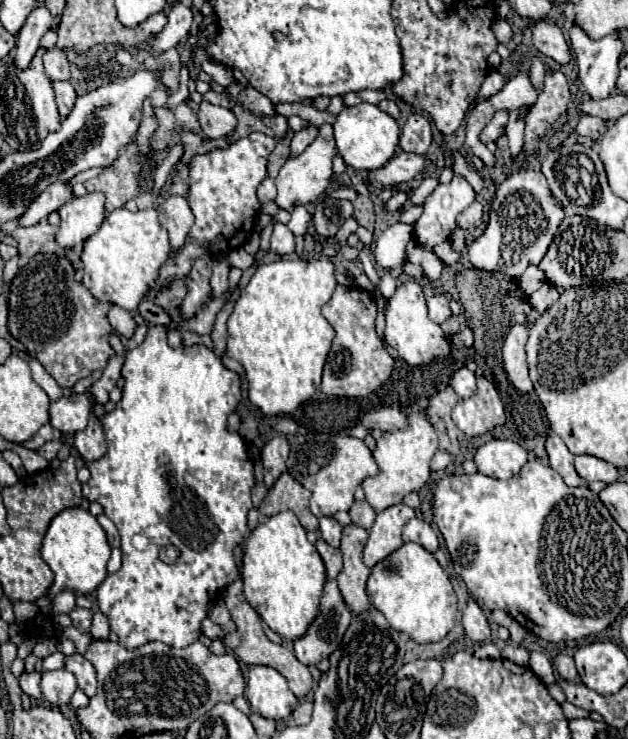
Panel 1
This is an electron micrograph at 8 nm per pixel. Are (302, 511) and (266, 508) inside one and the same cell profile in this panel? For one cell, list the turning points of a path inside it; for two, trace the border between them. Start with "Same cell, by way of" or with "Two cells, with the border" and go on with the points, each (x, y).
Same cell, by way of (295, 505)

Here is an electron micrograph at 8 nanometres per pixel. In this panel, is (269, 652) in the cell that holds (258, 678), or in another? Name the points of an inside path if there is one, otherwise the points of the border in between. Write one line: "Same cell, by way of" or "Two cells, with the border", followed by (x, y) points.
Two cells, with the border (252, 665), (270, 666), (270, 668), (280, 672), (288, 681), (292, 694), (299, 701)

